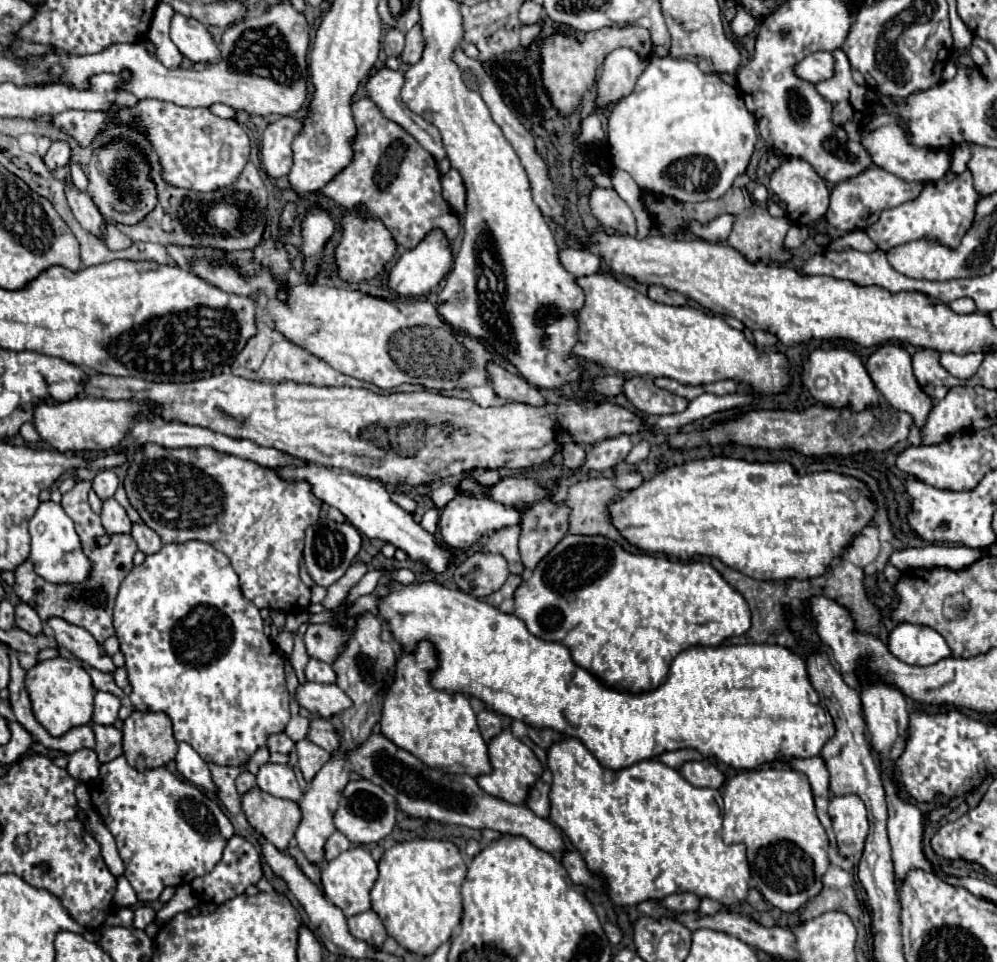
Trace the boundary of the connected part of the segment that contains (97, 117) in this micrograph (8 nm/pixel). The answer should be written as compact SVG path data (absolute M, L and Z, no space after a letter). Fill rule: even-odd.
M64 111L54 115L54 123L62 127L68 135L72 135L80 145L88 145L98 131L104 129L110 115L102 111Z

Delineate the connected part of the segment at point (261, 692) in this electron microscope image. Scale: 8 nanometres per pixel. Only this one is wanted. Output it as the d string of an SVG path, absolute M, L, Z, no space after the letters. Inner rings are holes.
M186 541L180 545L164 545L158 553L148 555L142 565L134 565L130 575L122 581L122 587L118 591L116 607L114 607L114 629L120 639L120 651L126 655L126 669L128 679L132 685L130 701L138 711L164 711L172 719L174 727L174 739L188 743L206 763L216 765L232 765L232 767L244 767L248 757L266 745L266 739L270 733L282 733L290 721L290 695L286 689L284 679L284 659L278 655L274 643L264 635L262 631L262 617L250 599L242 595L238 575L230 565L230 559L214 549L210 543L204 541Z

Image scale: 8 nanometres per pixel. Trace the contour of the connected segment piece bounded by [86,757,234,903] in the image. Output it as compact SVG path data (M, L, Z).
M116 757L110 763L100 767L100 775L86 783L92 803L102 815L104 825L116 839L118 853L126 865L126 879L134 887L140 901L156 901L164 887L178 887L190 883L194 877L200 877L214 869L214 865L222 859L222 853L228 841L234 837L234 827L230 819L224 815L220 805L202 793L198 787L188 781L172 775L166 767L138 771L126 763L124 757Z

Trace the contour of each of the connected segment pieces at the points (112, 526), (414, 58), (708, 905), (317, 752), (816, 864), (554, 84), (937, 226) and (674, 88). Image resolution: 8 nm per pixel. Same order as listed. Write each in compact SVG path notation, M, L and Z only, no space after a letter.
M114 497L102 501L102 525L108 531L108 537L116 533L130 533L132 521L128 519L124 507Z
M414 25L408 31L408 35L406 35L406 47L402 51L402 61L406 65L418 63L422 59L424 47L426 47L426 41L424 41L424 35L422 35L422 27L420 25Z
M704 897L702 903L700 903L700 909L698 909L698 911L700 911L702 915L714 915L714 913L718 913L720 909L724 909L724 907L722 907L718 901Z
M306 739L296 743L296 751L298 751L298 767L300 767L306 781L312 781L314 775L320 771L320 767L330 757L328 751L324 751L322 747L318 747Z
M794 769L736 773L724 785L722 839L748 847L752 887L780 911L794 913L822 891L822 877L830 867L830 843L816 815L814 795L804 773Z
M604 27L602 31L586 33L586 37L582 41L576 41L576 37L568 37L564 33L552 33L542 41L542 45L540 45L540 71L542 71L544 91L548 93L552 107L558 111L558 115L570 117L578 109L580 99L594 85L596 71L600 69L604 57L618 47L628 47L634 53L638 53L638 57L642 57L642 59L650 59L652 51L654 51L650 31L640 29L640 27L620 27L620 29L618 27Z
M968 169L958 177L952 177L948 173L938 183L924 183L924 191L916 199L882 211L880 219L870 227L866 227L866 233L882 251L888 251L896 245L902 245L914 239L934 239L946 247L956 249L962 237L968 233L968 229L974 223L978 199L980 199L980 193L974 189L972 175Z
M670 55L652 59L638 77L634 91L616 103L608 117L608 147L614 167L630 173L646 191L686 203L722 197L734 179L746 173L756 141L756 119L746 109L740 91L722 81L720 75L702 71L694 61L674 59Z

